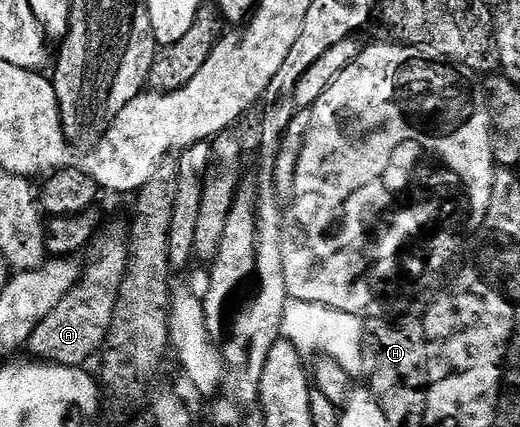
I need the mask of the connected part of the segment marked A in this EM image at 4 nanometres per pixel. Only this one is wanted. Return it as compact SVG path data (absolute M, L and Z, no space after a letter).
M112 223L91 240L92 260L83 264L80 280L28 338L27 346L32 347L37 360L57 367L80 367L99 347L101 350L105 346L114 317L114 305L126 277L129 238L130 231L125 224L123 227L120 223Z

